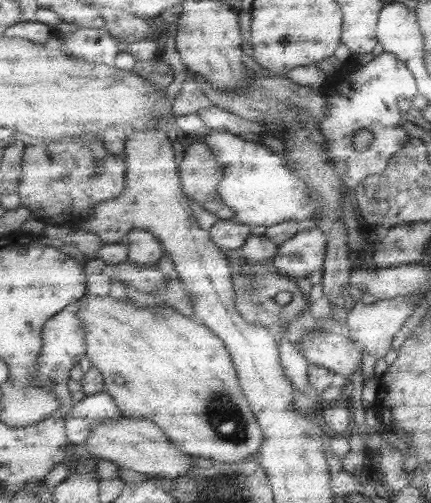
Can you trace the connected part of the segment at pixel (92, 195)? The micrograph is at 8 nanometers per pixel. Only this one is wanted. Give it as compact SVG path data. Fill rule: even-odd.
M82 136L81 138L68 138L67 140L51 141L41 146L29 146L25 154L25 165L20 186L21 204L28 206L34 212L35 218L45 224L63 226L72 229L81 221L87 221L93 216L99 204L108 200L115 200L123 196L128 187L128 169L125 155L111 155L99 136Z

